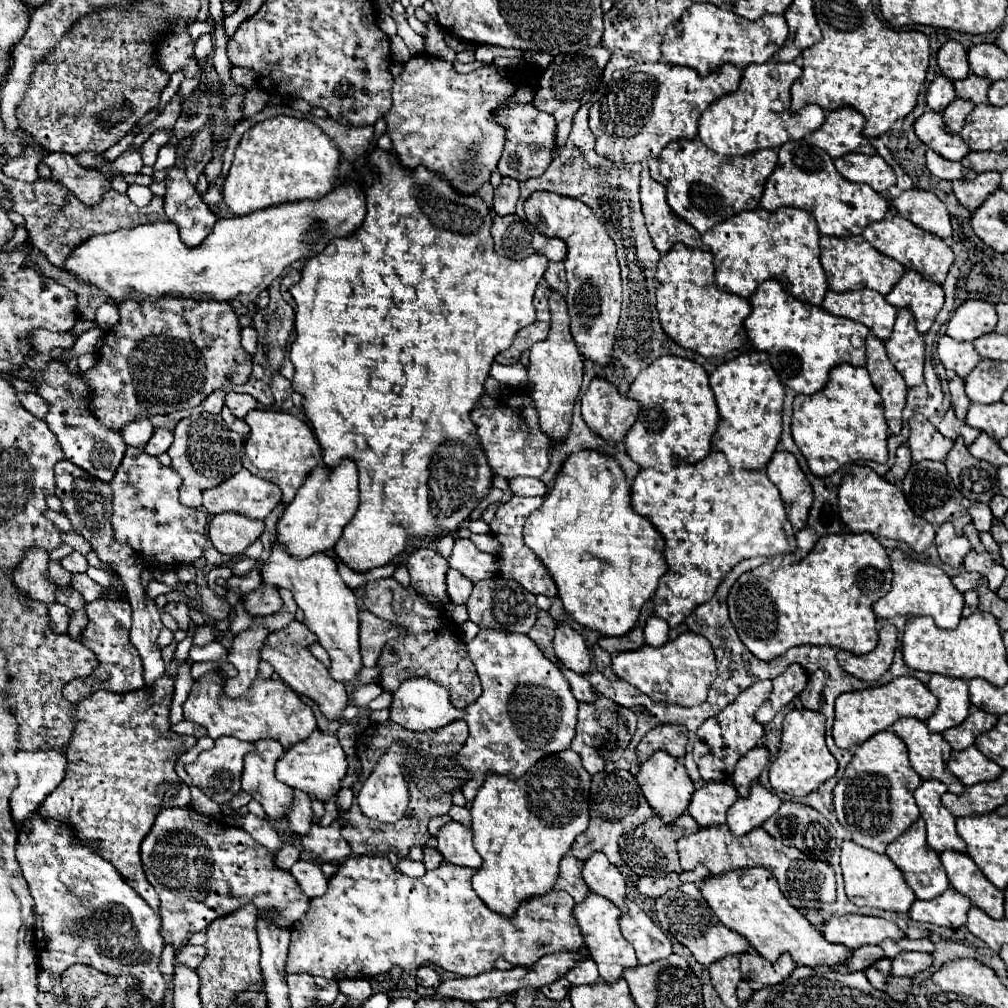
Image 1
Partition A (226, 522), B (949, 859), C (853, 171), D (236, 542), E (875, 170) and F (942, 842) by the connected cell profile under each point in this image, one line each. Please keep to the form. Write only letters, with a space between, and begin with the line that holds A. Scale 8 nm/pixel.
A D
B
C E
F

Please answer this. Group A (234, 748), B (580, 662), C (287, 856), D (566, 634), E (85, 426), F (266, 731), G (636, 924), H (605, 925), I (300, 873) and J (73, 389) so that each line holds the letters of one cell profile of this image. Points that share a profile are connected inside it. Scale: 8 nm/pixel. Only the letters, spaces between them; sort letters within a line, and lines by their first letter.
A
B D
C
E J
F
G
H
I

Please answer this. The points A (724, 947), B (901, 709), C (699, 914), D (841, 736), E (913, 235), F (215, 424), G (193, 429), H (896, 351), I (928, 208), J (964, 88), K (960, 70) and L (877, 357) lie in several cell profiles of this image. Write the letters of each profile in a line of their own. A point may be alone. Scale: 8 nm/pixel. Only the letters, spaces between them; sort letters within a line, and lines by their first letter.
A C
B D
E
F G
H
I
J
K
L

